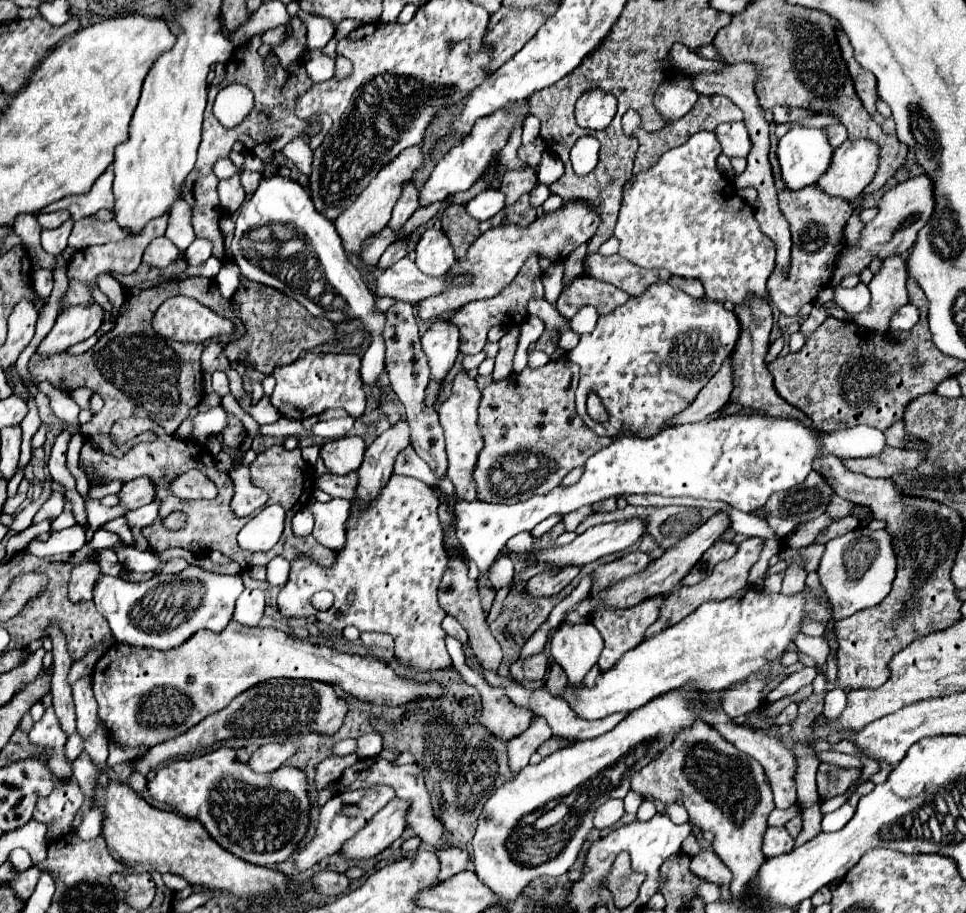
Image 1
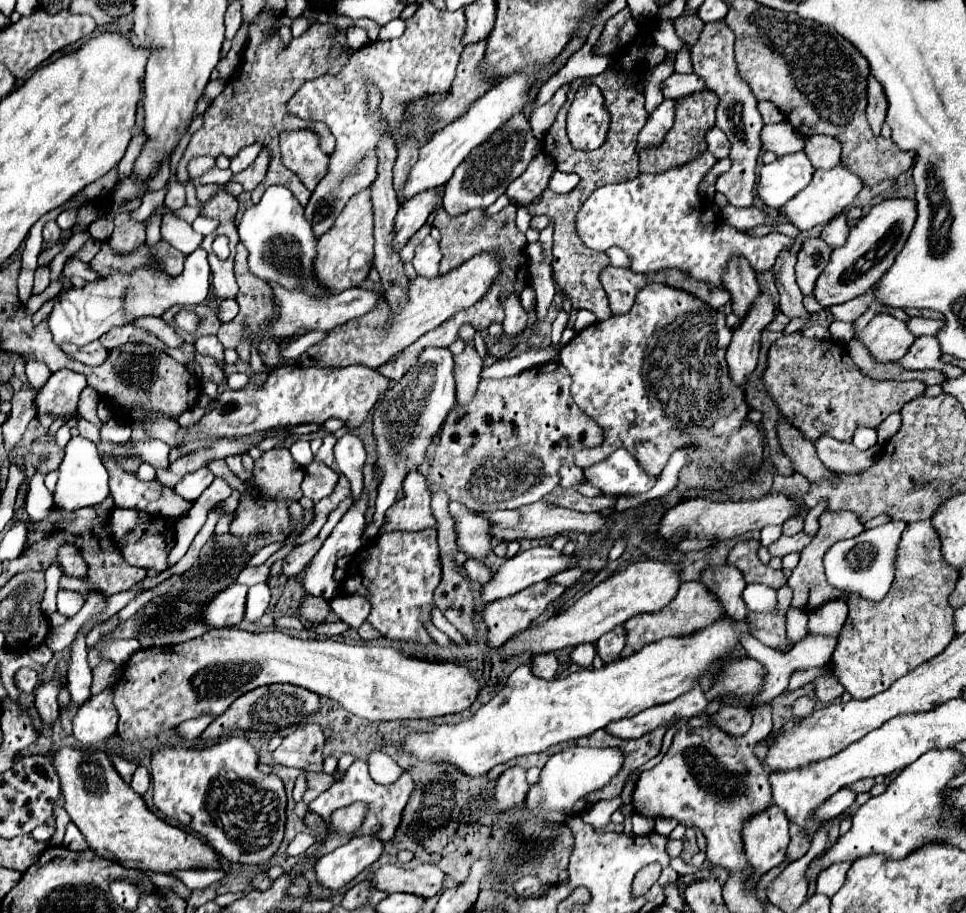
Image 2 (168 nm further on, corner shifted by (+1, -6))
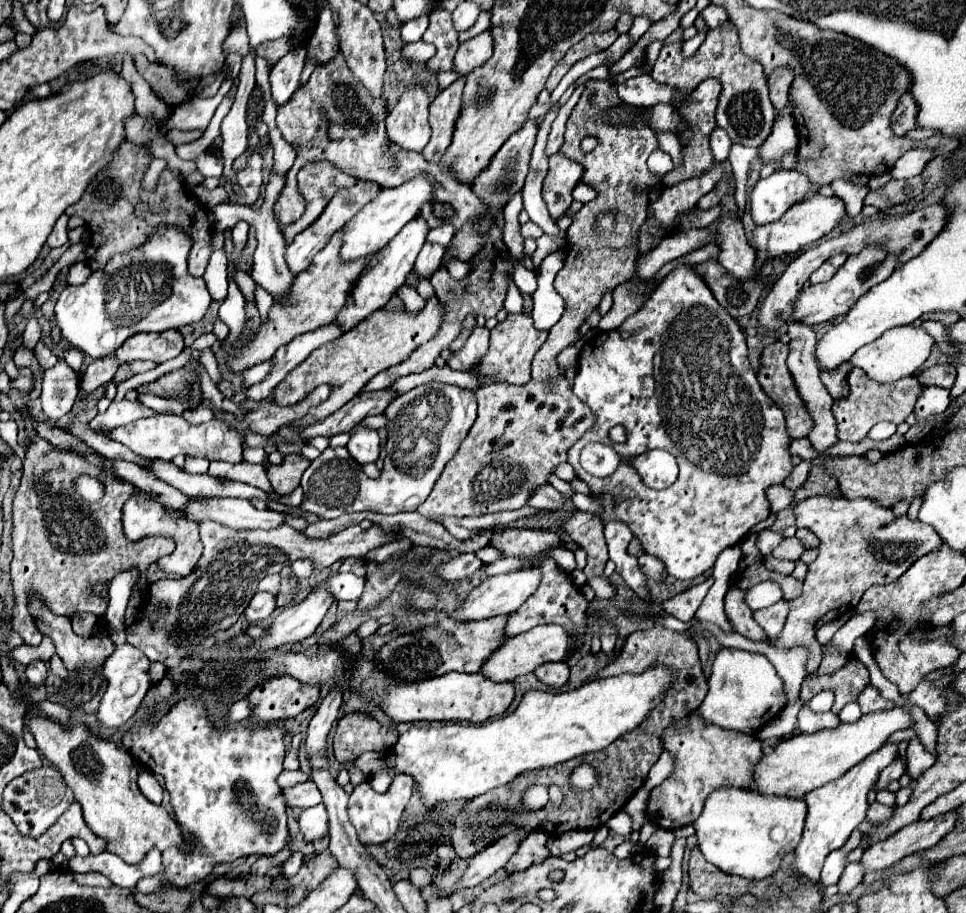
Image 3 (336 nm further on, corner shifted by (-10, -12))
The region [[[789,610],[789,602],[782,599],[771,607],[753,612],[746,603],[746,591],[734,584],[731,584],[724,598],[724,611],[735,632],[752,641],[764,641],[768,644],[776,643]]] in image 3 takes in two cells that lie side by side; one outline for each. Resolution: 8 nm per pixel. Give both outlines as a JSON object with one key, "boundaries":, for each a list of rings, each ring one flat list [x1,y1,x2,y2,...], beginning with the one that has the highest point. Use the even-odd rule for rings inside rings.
{"boundaries":[[[731,584,724,598,724,611,735,632,752,641,768,642,763,628,753,617,753,610,746,603,746,591]],[[782,599,775,605,771,605,771,607,754,611,753,617,766,633,768,644,776,643,777,636,780,635,786,623,789,610,789,602]]]}

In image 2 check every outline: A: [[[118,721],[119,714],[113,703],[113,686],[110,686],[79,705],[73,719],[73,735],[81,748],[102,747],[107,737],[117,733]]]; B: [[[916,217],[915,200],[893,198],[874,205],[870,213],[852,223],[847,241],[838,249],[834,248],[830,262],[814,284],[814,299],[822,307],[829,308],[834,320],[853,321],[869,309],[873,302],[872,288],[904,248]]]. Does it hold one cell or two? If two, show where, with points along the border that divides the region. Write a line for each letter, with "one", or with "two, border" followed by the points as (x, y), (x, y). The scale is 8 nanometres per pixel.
A: one
B: two, border (871, 291), (869, 290), (850, 300), (828, 307)

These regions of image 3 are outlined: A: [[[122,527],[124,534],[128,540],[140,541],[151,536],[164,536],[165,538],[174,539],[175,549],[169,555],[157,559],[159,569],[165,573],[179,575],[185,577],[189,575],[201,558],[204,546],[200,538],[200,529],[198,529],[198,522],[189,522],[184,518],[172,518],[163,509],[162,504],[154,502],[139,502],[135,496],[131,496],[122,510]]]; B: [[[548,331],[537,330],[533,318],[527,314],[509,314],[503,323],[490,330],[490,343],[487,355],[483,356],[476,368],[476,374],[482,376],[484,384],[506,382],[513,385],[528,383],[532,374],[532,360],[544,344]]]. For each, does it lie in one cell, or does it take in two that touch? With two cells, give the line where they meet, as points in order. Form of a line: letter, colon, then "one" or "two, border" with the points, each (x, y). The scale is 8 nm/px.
A: one
B: one

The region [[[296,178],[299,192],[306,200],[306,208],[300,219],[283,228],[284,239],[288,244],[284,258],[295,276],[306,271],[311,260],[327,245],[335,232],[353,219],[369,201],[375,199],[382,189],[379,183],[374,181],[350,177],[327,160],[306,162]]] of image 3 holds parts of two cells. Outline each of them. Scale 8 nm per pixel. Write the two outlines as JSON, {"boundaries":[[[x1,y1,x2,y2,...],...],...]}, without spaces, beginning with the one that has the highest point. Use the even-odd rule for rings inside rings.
{"boundaries":[[[327,160,306,162,296,178,299,192,306,200,306,208,300,219,283,228,287,244,292,243,298,233,302,233,319,218,338,189,353,187,356,182,356,178,343,173,338,166]],[[363,179,356,180,353,187,338,189,335,196,330,199,330,203,327,203,325,210,319,215,319,218,315,219,314,223,311,223,302,233,298,233,294,241,286,247,284,258,292,274,296,276,298,273,306,271,311,264,311,260,315,258,318,251,321,251,321,248,327,245,335,232,342,229,350,219,353,219,369,201,375,199,381,189,379,183]]]}

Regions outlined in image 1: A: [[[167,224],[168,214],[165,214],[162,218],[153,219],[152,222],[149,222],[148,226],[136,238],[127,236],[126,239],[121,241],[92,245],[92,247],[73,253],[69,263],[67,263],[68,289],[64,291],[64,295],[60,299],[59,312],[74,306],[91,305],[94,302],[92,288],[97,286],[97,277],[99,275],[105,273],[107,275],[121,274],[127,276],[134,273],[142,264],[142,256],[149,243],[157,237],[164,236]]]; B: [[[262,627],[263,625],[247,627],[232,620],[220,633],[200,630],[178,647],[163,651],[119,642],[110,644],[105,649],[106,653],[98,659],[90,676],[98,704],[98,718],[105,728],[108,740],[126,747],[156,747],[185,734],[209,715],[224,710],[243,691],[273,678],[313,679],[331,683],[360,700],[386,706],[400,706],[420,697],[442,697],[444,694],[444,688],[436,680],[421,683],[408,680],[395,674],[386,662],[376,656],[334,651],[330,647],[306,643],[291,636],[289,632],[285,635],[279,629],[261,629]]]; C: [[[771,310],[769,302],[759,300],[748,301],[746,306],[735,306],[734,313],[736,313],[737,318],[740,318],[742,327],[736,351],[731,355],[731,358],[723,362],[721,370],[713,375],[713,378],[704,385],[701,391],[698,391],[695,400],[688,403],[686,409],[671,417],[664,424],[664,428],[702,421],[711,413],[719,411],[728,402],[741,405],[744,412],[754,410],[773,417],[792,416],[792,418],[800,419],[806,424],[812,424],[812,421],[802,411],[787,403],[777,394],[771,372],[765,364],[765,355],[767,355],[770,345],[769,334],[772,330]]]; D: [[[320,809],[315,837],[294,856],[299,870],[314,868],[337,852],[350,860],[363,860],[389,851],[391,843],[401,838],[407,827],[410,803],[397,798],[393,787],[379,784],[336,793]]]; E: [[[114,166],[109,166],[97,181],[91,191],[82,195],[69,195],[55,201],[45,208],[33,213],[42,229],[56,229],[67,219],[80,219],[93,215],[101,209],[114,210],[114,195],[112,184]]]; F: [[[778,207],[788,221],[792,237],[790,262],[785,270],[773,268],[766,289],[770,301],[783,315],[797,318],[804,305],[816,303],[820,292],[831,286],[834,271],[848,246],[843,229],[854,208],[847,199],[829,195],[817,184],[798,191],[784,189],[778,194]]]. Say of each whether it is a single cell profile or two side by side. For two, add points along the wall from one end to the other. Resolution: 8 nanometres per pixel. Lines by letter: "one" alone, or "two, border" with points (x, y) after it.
A: one
B: one
C: two, border (730, 358), (731, 391), (728, 397), (729, 401)
D: two, border (395, 797), (351, 837), (340, 851)
E: two, border (36, 217), (41, 213), (59, 209), (65, 209), (71, 217)
F: one

